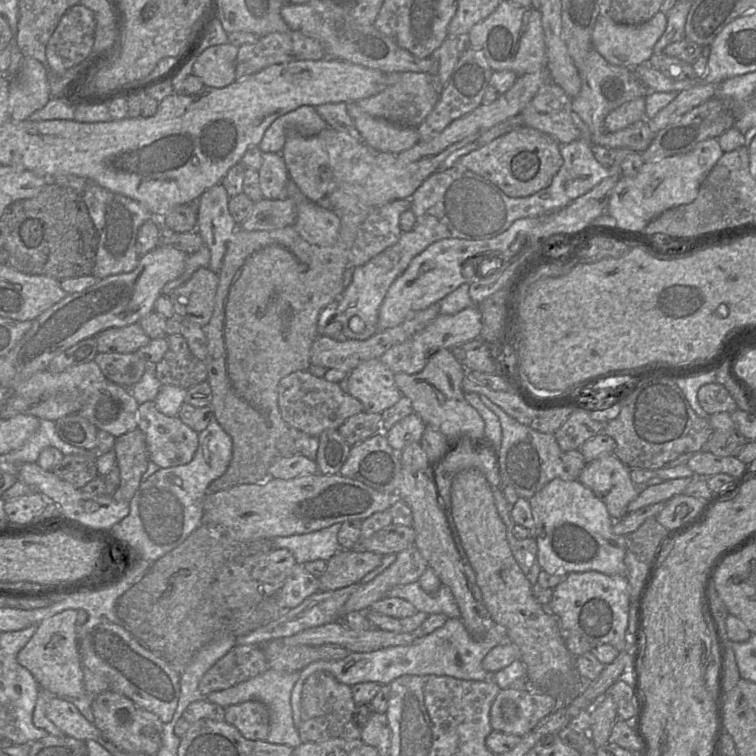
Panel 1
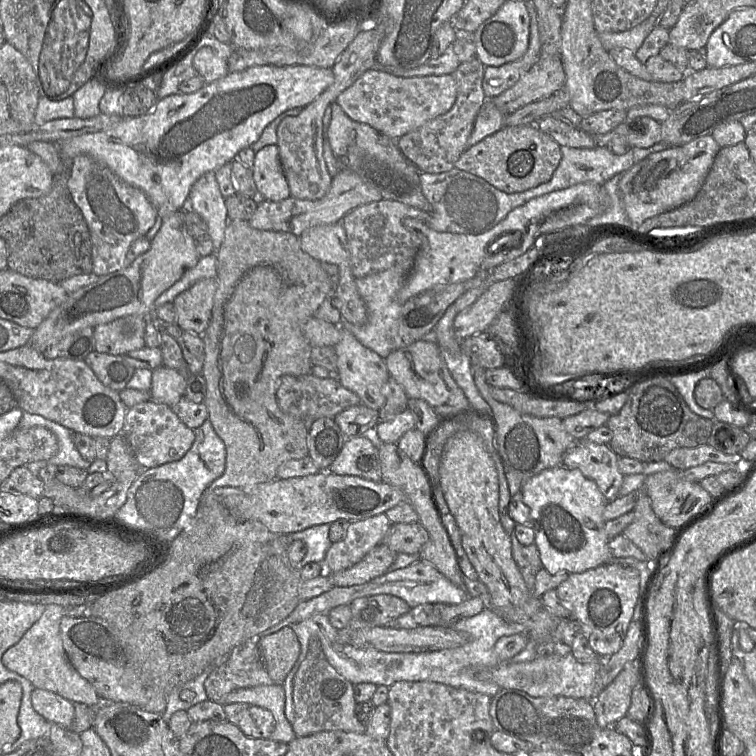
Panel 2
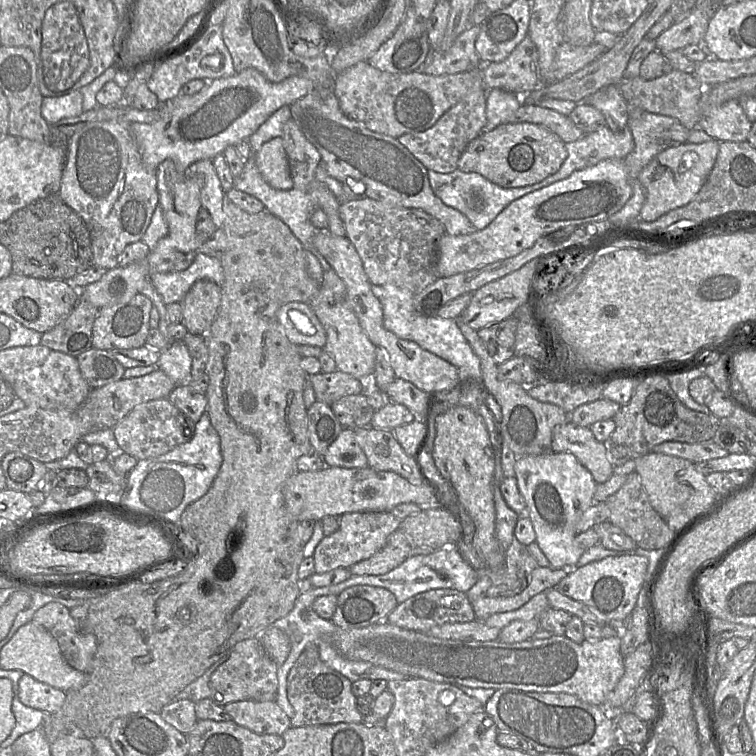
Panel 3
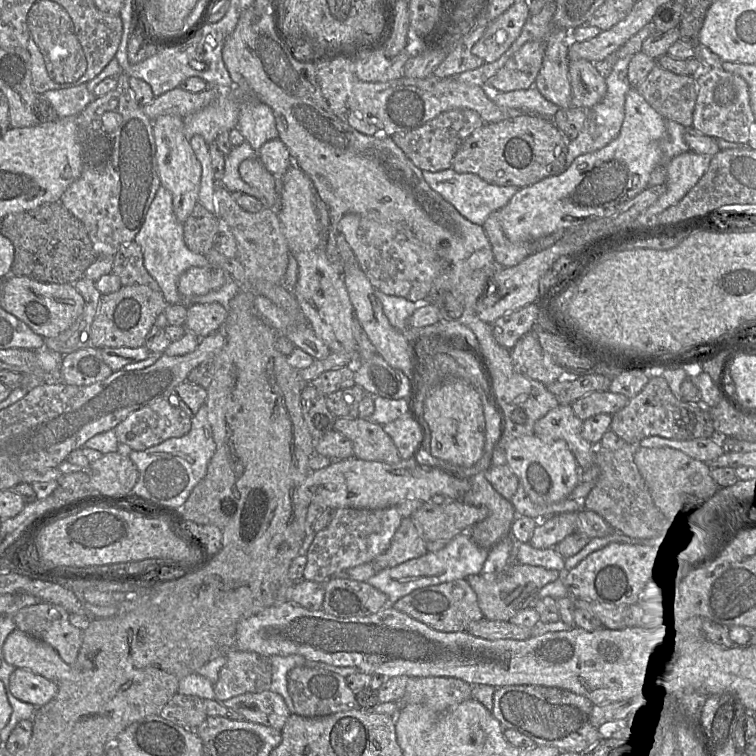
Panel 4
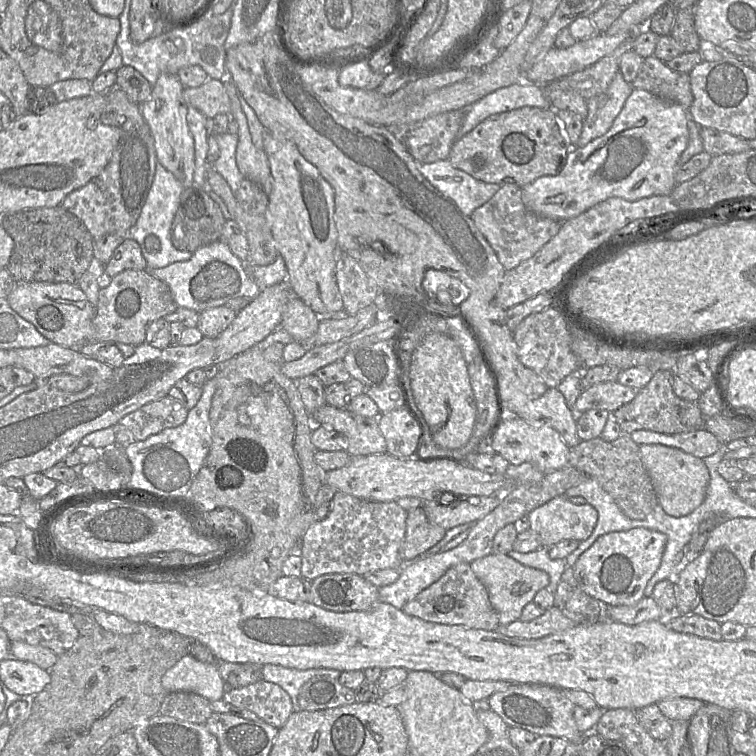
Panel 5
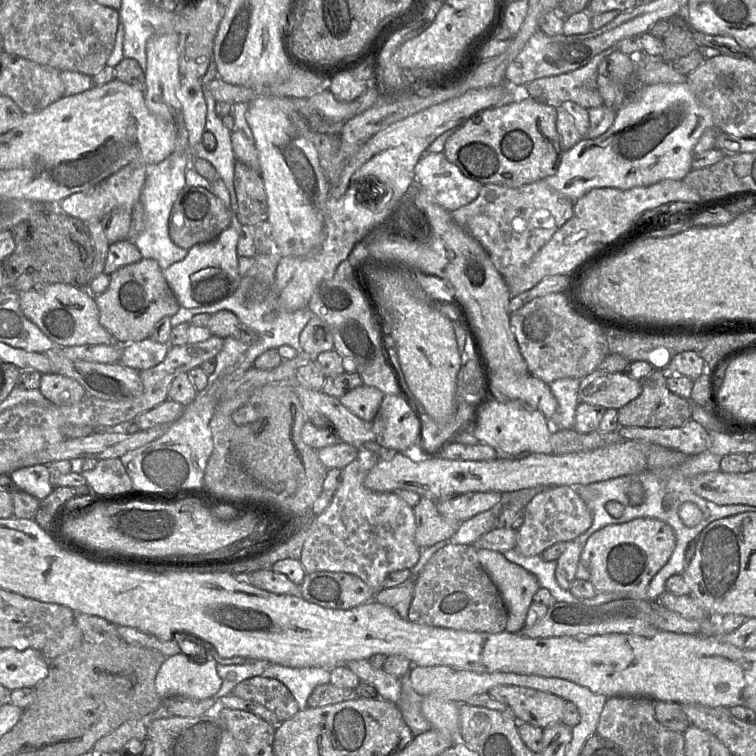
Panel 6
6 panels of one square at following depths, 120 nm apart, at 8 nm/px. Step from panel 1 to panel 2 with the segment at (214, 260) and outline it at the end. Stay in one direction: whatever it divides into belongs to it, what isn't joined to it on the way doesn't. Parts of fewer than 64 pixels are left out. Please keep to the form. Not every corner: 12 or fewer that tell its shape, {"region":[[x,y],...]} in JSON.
{"region":[[215,172],[191,187],[188,208],[206,222],[215,251],[228,215]]}

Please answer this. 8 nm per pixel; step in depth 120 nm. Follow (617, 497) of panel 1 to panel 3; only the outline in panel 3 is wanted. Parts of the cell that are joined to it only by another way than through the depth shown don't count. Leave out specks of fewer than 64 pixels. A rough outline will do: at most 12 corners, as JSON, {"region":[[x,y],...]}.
{"region":[[570,420],[553,430],[551,451],[572,453],[597,484],[614,472],[607,444]]}

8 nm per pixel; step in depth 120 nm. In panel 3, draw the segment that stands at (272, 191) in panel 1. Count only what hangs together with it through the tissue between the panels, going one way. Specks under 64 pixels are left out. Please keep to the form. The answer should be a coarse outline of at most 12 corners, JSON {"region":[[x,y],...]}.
{"region":[[282,137],[254,156],[271,187],[293,188]]}

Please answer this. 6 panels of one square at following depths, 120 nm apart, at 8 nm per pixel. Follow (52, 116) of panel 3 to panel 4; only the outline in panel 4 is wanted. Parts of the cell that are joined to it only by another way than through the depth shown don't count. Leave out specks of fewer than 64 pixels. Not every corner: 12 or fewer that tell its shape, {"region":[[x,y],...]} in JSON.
{"region":[[86,83],[42,96],[59,118],[77,116],[96,98]]}

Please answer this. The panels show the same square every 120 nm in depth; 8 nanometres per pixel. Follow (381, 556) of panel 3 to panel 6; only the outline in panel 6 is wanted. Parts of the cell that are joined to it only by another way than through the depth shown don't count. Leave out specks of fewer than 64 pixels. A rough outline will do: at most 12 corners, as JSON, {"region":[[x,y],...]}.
{"region":[[437,502],[413,507],[415,543],[422,549],[448,541],[459,522],[443,517]]}

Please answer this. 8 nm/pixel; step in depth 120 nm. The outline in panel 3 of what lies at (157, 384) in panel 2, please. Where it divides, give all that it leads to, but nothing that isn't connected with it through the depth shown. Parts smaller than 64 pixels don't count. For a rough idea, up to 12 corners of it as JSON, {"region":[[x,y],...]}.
{"region":[[175,340],[156,366],[176,385],[189,383],[192,358]]}

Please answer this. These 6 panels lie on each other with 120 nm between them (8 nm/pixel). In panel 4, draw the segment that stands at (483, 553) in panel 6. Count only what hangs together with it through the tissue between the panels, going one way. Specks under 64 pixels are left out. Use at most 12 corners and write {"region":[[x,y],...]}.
{"region":[[512,563],[466,579],[484,618],[507,622],[562,575]]}

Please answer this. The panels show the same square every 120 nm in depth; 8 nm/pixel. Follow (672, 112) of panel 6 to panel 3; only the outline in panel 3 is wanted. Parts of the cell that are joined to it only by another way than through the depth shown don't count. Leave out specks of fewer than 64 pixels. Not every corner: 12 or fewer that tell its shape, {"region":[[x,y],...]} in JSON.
{"region":[[624,159],[511,202],[482,230],[443,234],[446,278],[514,257],[626,204]]}

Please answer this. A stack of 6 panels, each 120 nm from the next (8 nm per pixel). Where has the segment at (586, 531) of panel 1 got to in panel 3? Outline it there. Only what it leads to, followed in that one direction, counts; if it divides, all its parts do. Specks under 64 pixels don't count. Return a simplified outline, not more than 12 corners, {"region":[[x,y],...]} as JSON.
{"region":[[568,452],[520,456],[515,478],[552,568],[586,548],[597,483]]}

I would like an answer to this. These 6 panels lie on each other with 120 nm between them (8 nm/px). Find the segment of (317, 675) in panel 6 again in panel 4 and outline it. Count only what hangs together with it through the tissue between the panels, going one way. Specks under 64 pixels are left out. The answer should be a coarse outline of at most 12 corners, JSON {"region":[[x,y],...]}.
{"region":[[300,655],[269,657],[270,690],[280,694],[290,714],[295,714],[287,683],[291,669],[307,666]]}

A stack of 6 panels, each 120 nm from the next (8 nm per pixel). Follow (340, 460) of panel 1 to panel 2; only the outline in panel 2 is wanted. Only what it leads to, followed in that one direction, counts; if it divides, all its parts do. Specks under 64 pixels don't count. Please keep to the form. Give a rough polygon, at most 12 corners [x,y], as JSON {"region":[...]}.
{"region":[[334,418],[308,426],[308,456],[329,471],[346,437]]}

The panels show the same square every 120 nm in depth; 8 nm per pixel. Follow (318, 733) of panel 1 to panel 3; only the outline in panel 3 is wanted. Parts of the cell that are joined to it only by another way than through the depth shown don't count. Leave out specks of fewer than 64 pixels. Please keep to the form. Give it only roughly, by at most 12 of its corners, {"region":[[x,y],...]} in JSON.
{"region":[[307,644],[291,667],[291,726],[362,722],[348,678]]}

